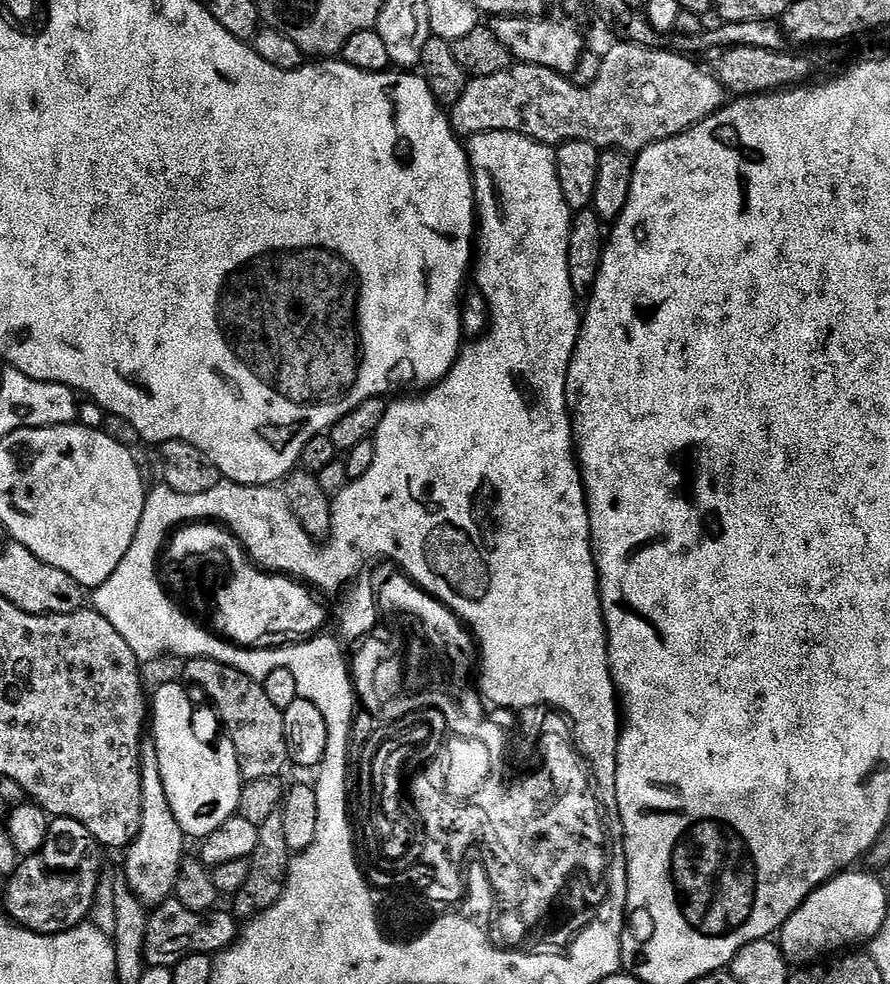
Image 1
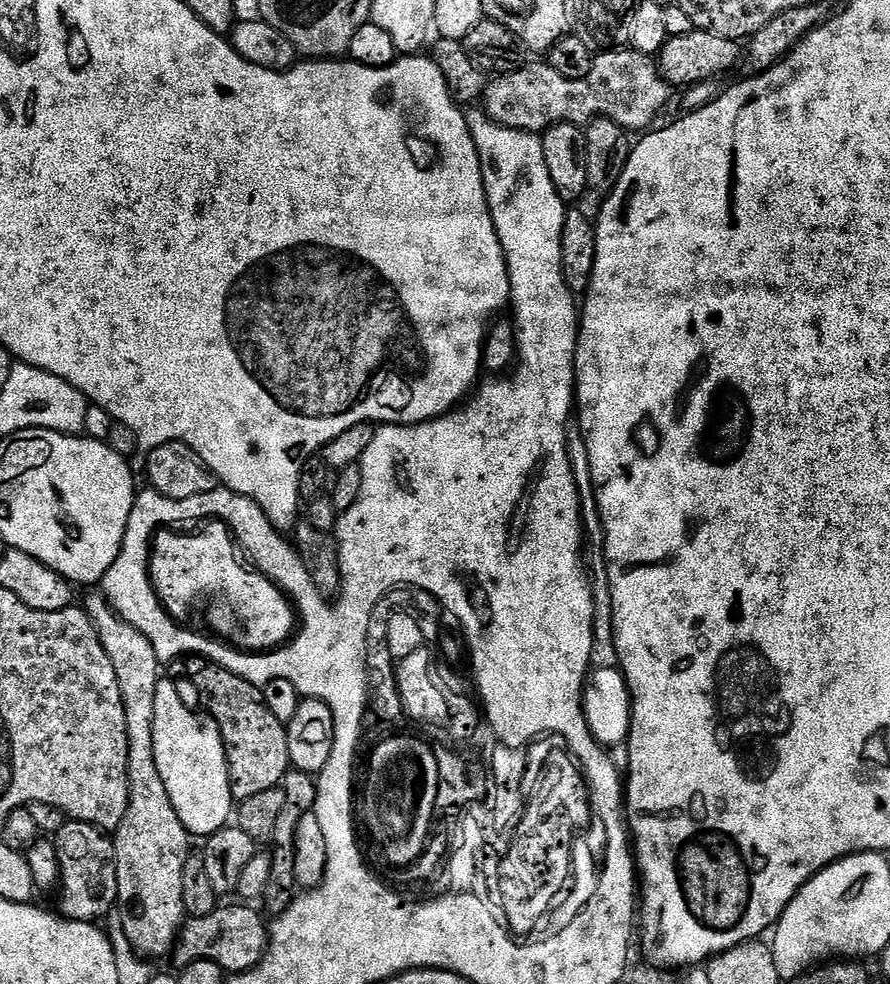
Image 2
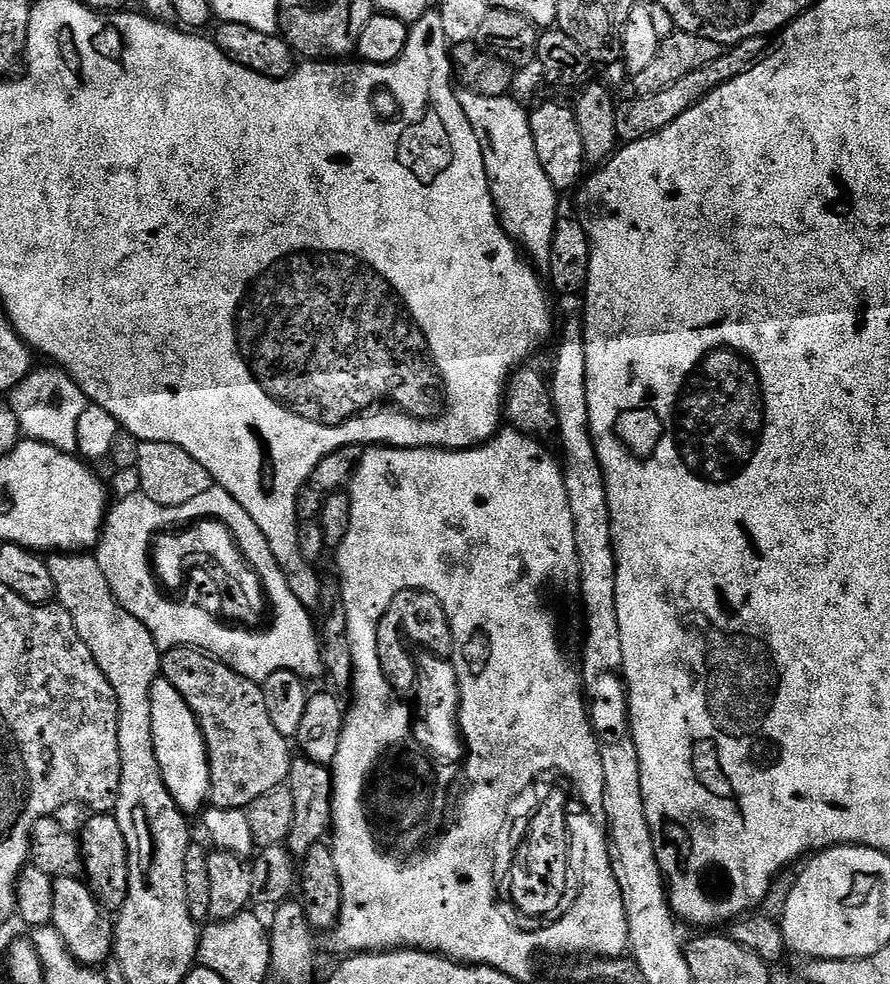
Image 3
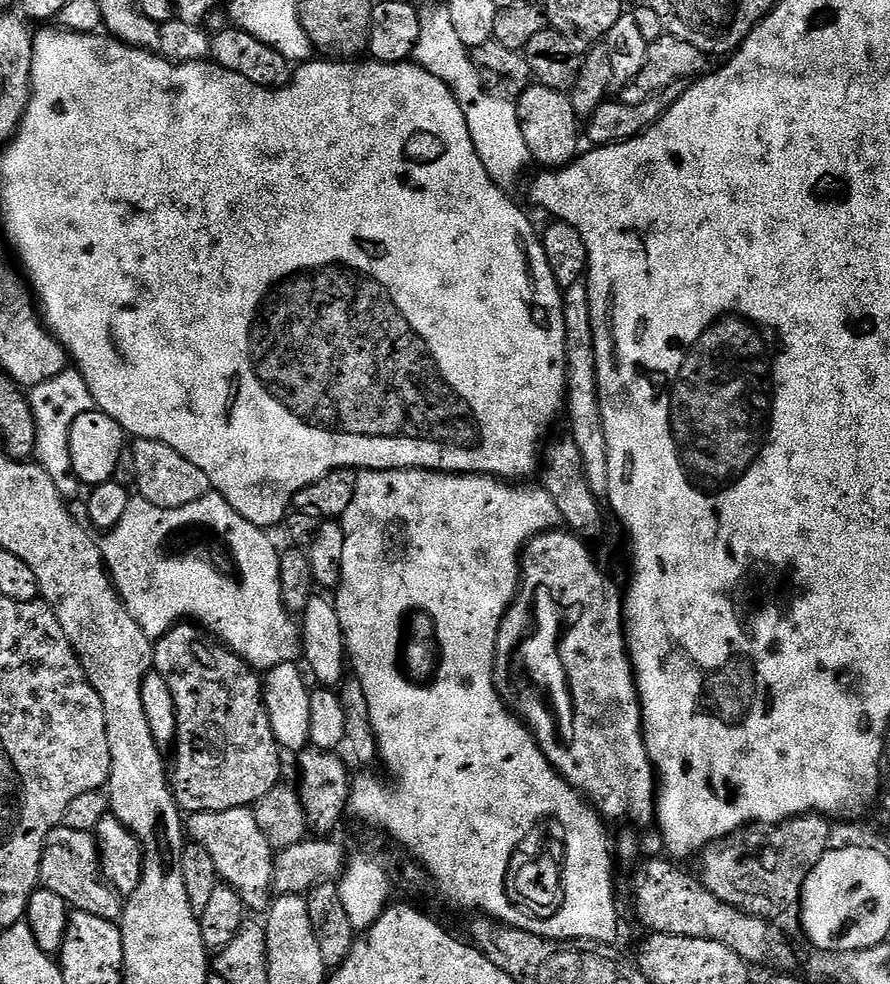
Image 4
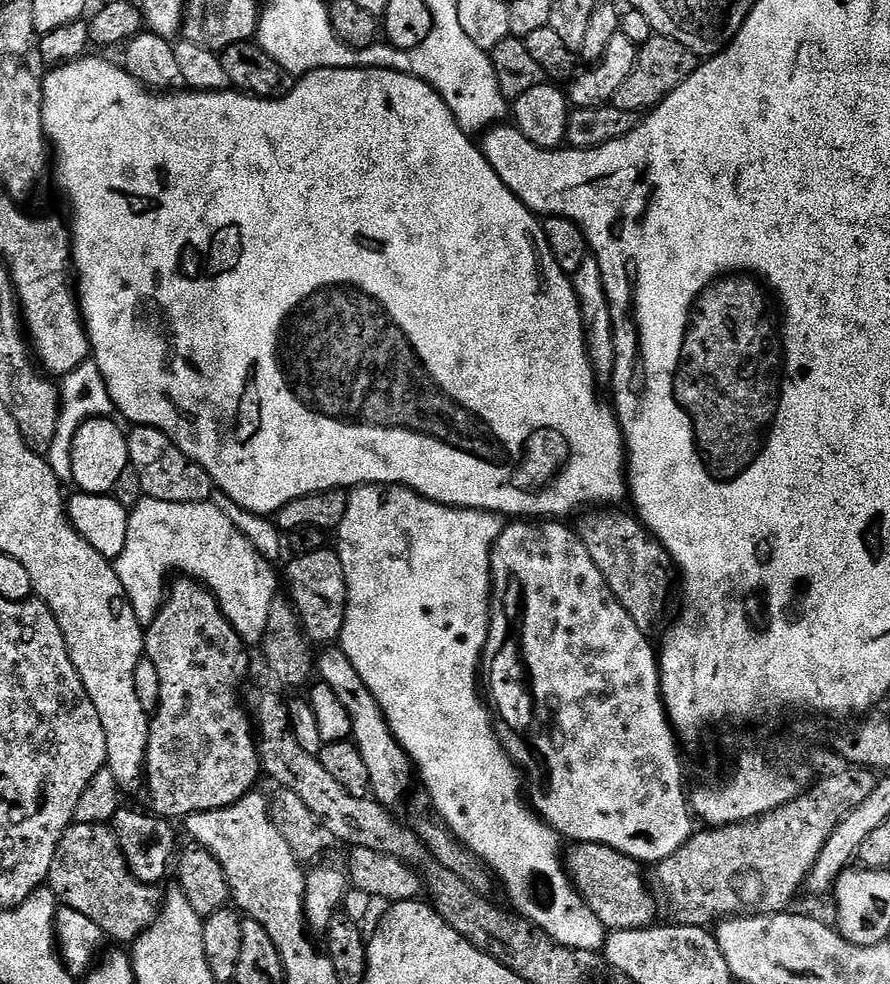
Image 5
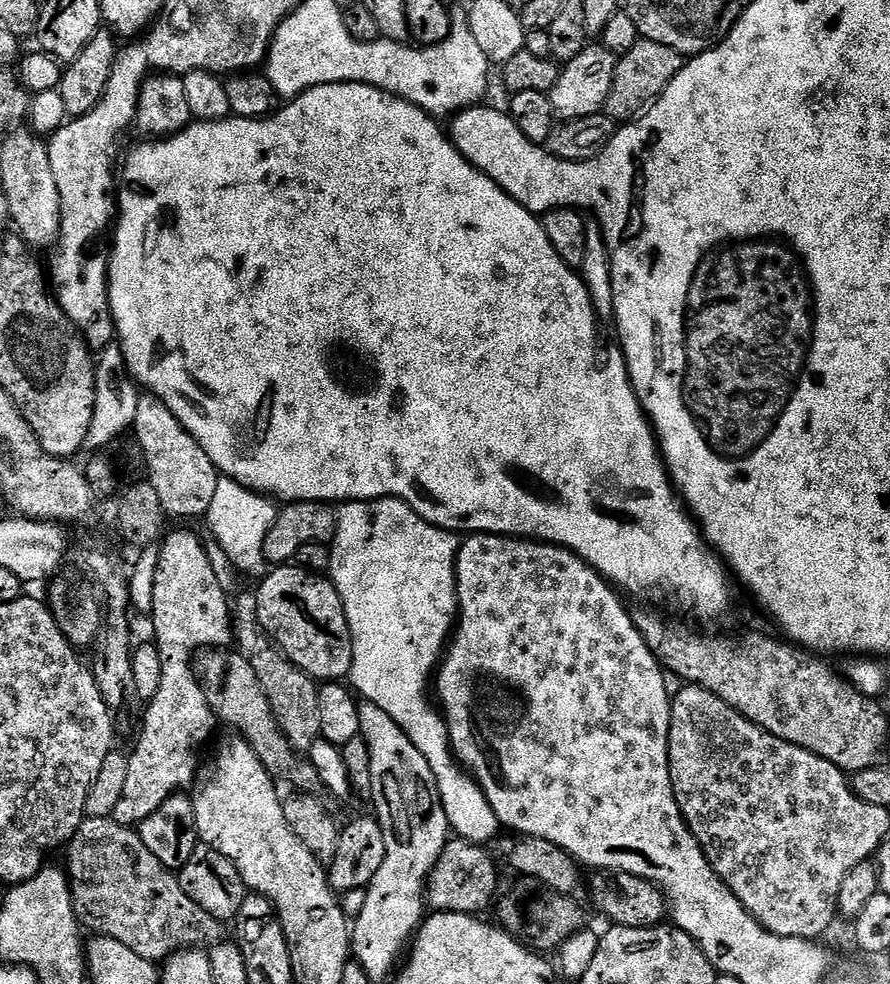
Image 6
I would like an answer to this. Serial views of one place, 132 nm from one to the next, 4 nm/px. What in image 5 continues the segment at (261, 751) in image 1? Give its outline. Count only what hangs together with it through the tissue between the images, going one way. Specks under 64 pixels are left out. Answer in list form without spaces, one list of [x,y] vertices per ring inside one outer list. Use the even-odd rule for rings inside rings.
[[[176,578],[171,581],[170,587],[166,592],[166,599],[160,606],[160,612],[152,620],[151,624],[147,625],[146,635],[144,638],[144,650],[146,653],[146,659],[150,662],[154,662],[154,670],[158,670],[158,682],[160,683],[160,702],[156,705],[154,711],[150,716],[150,723],[148,725],[148,763],[146,765],[146,788],[148,784],[148,800],[152,803],[151,811],[157,816],[164,817],[169,822],[180,822],[185,818],[198,814],[199,812],[213,812],[219,808],[225,808],[230,806],[234,802],[238,802],[244,796],[247,796],[249,792],[253,791],[257,787],[256,783],[262,780],[262,769],[260,767],[260,751],[256,748],[256,733],[254,731],[254,725],[252,723],[252,717],[246,707],[245,701],[242,699],[242,692],[240,696],[240,687],[244,684],[244,679],[248,676],[248,652],[250,652],[249,645],[244,643],[244,639],[238,634],[238,630],[234,630],[234,626],[226,618],[226,614],[220,608],[220,603],[216,600],[216,595],[213,594],[208,588],[198,580],[191,578]]]

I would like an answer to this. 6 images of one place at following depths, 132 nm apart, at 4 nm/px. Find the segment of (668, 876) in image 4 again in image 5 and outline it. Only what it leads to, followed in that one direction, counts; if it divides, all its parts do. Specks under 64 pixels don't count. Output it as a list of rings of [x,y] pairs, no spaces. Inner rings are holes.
[[[573,843],[562,863],[586,906],[598,914],[598,922],[608,932],[625,932],[651,928],[657,923],[658,904],[646,883],[646,872],[639,860],[630,858],[610,846]]]

